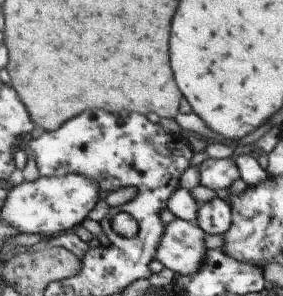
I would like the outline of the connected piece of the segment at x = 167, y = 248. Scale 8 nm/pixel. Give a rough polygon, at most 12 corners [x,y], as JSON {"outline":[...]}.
{"outline":[[181,219],[165,225],[154,259],[174,275],[194,275],[205,233]]}

